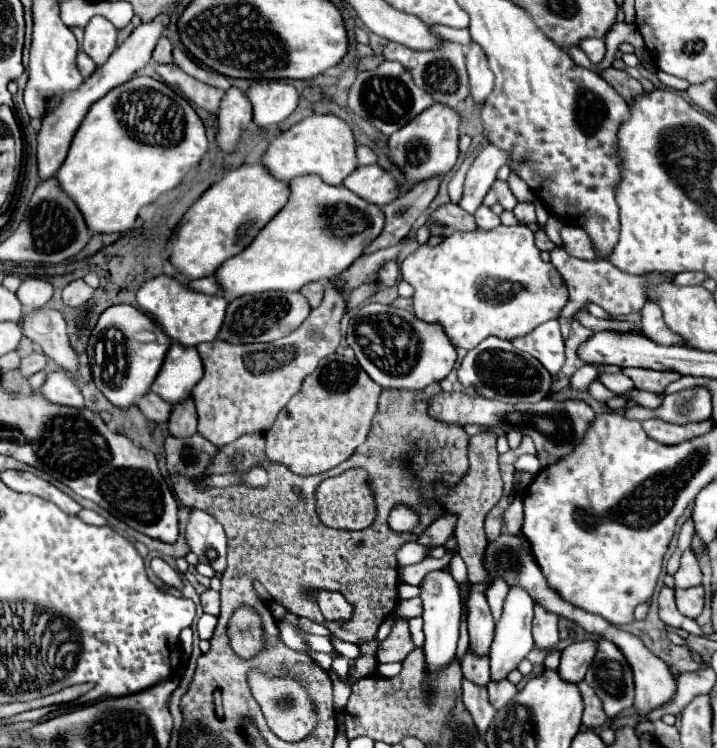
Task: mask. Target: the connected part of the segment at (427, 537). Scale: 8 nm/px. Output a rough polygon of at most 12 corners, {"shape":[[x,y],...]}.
{"shape":[[447,512],[435,520],[417,542],[443,546],[455,530],[455,516]]}

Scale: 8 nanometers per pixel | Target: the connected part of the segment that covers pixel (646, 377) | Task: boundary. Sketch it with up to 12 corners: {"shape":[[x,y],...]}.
{"shape":[[625,370],[635,388],[663,394],[679,372]]}

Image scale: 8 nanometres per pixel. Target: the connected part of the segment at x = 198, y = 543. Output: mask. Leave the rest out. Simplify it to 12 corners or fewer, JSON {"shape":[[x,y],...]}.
{"shape":[[191,510],[185,542],[215,572],[227,566],[223,526]]}

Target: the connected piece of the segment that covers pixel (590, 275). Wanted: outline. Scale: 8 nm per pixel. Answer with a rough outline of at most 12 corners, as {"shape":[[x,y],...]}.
{"shape":[[561,246],[551,264],[569,284],[561,316],[603,302],[613,318],[645,304],[645,286],[671,278],[631,276],[607,260],[579,260]]}

